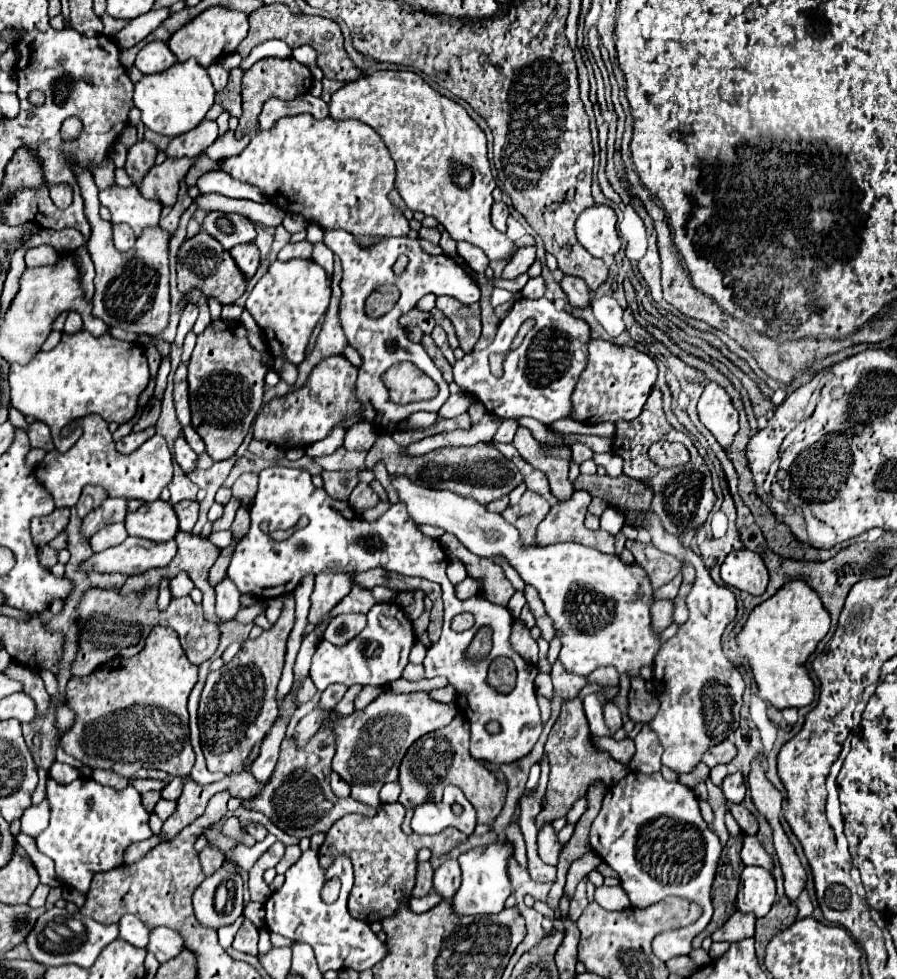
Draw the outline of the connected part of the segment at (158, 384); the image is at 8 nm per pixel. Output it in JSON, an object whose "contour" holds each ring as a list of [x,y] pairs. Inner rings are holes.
{"contour":[[[163,358],[155,380],[154,397],[158,400],[162,400],[163,398],[170,369],[170,359]]]}

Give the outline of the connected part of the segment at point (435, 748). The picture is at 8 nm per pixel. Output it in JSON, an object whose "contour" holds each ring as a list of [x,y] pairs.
{"contour":[[[455,716],[449,726],[425,734],[411,746],[399,768],[399,784],[401,784],[399,802],[405,808],[415,808],[423,802],[439,802],[443,788],[447,784],[459,786],[465,798],[475,806],[479,824],[487,824],[487,826],[491,826],[495,816],[501,812],[507,794],[507,786],[501,780],[497,780],[495,774],[491,774],[481,762],[471,758],[469,722],[463,716]]]}

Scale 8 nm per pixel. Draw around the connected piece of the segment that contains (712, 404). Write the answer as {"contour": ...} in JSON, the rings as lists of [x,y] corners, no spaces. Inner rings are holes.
{"contour":[[[715,382],[707,384],[703,396],[699,398],[697,414],[699,414],[699,420],[703,422],[703,426],[721,444],[721,448],[729,450],[733,444],[733,438],[739,430],[739,416],[731,404],[731,398],[719,384],[715,384]]]}

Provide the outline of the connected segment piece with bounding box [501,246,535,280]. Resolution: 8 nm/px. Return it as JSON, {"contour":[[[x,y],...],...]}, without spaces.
{"contour":[[[535,246],[519,248],[517,254],[515,254],[515,258],[505,266],[501,278],[505,278],[505,280],[513,280],[513,278],[525,274],[533,262],[535,262]]]}

